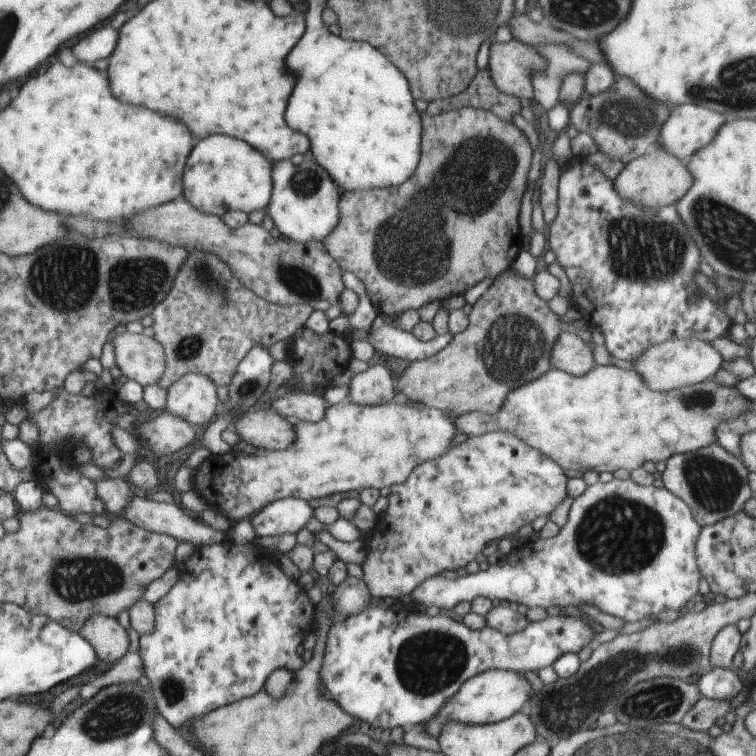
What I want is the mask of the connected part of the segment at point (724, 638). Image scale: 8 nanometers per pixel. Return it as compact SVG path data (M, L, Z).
M737 625L722 628L711 644L710 660L713 667L732 668L734 656L740 650L741 632Z

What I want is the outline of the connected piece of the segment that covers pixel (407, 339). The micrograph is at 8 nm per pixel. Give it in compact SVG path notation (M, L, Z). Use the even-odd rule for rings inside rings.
M384 323L379 328L370 326L368 340L374 350L387 356L402 358L402 360L418 361L434 356L440 352L453 338L449 332L442 336L436 335L428 342L417 339L411 331Z

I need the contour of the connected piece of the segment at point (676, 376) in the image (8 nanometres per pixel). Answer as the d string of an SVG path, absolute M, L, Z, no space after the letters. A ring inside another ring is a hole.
M690 337L672 339L656 344L656 346L650 346L640 358L634 360L632 370L636 370L648 386L656 390L669 391L712 379L722 367L722 362L722 356L714 346L710 346L705 340Z

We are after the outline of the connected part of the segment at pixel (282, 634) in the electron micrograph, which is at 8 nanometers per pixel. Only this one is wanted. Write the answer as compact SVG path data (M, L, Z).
M225 536L219 543L196 550L196 553L194 552L187 562L186 566L179 566L178 581L166 595L153 604L155 610L154 630L150 634L142 634L139 638L139 653L142 656L142 662L144 662L144 675L150 680L149 690L154 704L156 704L156 710L160 710L160 714L168 723L178 730L186 728L186 724L192 722L194 718L202 718L216 708L235 703L236 700L243 699L244 696L250 698L254 694L258 694L264 689L268 676L271 676L272 672L278 668L288 668L294 673L300 670L305 665L301 655L302 640L314 627L313 607L307 598L307 591L300 587L296 580L291 580L286 576L278 559L274 558L270 551L265 551L265 549L251 543L238 544Z

